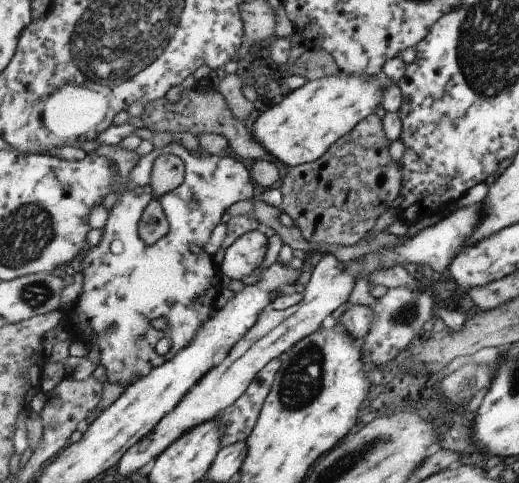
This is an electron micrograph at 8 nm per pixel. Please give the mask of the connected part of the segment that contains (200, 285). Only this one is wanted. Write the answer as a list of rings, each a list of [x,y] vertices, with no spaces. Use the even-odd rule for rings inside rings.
[[[173,141],[162,148],[154,148],[146,156],[139,157],[138,162],[128,173],[128,186],[124,191],[116,194],[116,202],[108,212],[108,219],[103,228],[103,237],[93,247],[88,247],[81,264],[83,275],[82,292],[72,302],[71,309],[65,313],[65,328],[74,341],[81,340],[90,345],[97,345],[101,355],[101,365],[105,367],[107,379],[110,382],[129,387],[136,381],[147,377],[153,369],[162,366],[184,350],[198,335],[203,324],[208,322],[215,311],[215,299],[219,295],[223,284],[223,277],[215,255],[205,251],[191,253],[189,245],[194,243],[205,249],[213,229],[221,223],[223,215],[231,205],[248,199],[255,199],[255,184],[251,171],[236,154],[212,154],[207,150],[194,152],[187,149],[181,142]],[[163,154],[173,154],[181,157],[186,163],[184,182],[173,191],[157,196],[152,189],[152,171],[154,163]],[[142,186],[143,193],[135,195],[134,187]],[[156,198],[165,211],[169,223],[169,231],[162,235],[152,245],[147,245],[143,239],[137,237],[140,220],[145,216],[145,207],[151,199]],[[191,201],[198,203],[197,209],[191,207]],[[163,319],[168,323],[164,330],[155,329],[153,321]],[[169,337],[172,342],[171,350],[164,356],[157,353],[157,343]]]

